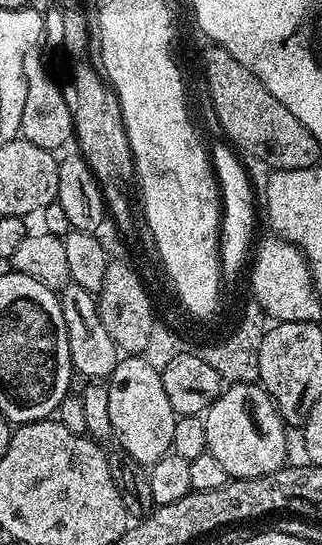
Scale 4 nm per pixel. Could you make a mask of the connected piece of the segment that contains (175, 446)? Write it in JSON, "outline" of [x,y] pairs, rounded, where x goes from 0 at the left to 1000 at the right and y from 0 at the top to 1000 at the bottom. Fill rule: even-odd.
{"outline":[[[736,699],[708,705],[627,763],[547,763],[531,820],[562,842],[590,846],[627,831],[655,831],[699,857],[708,877],[807,875],[894,851],[891,794],[898,787],[879,778],[879,763],[817,708]]]}

